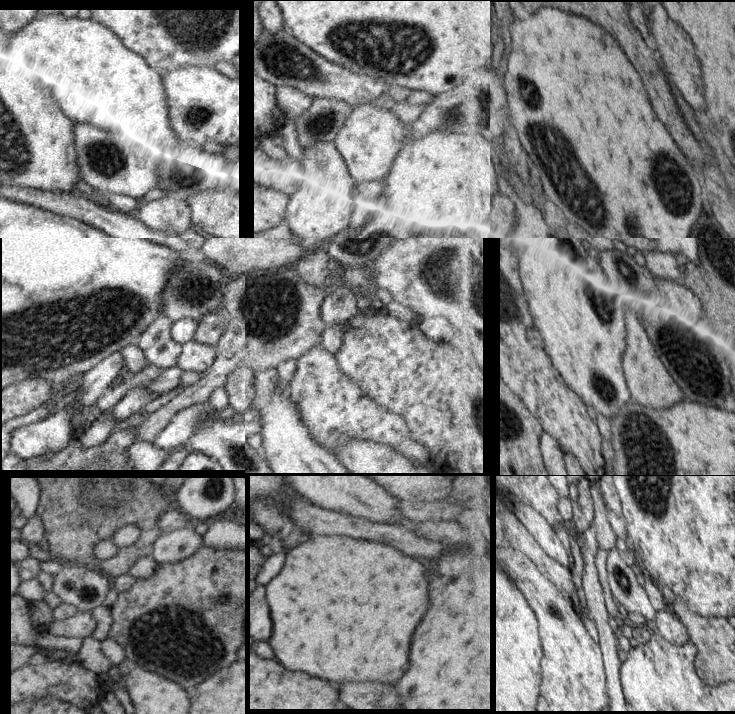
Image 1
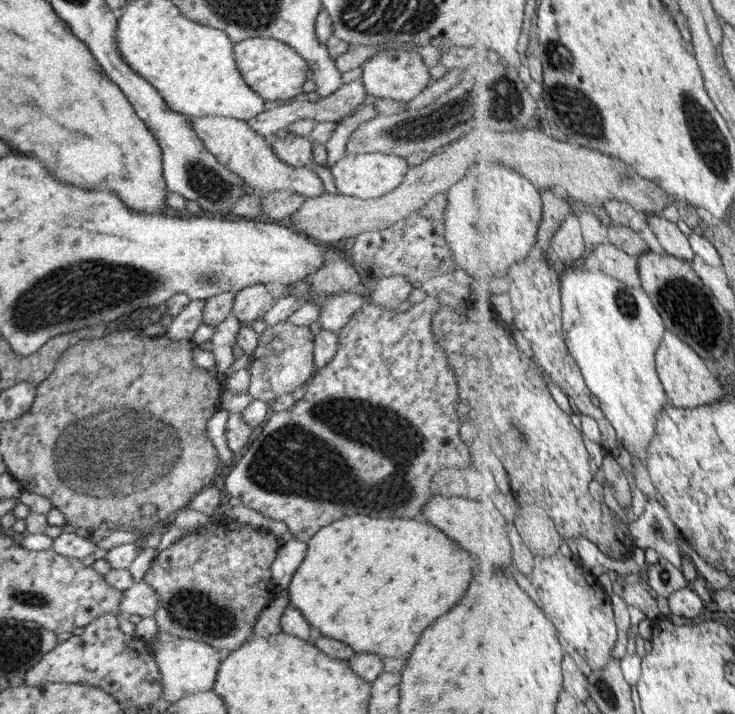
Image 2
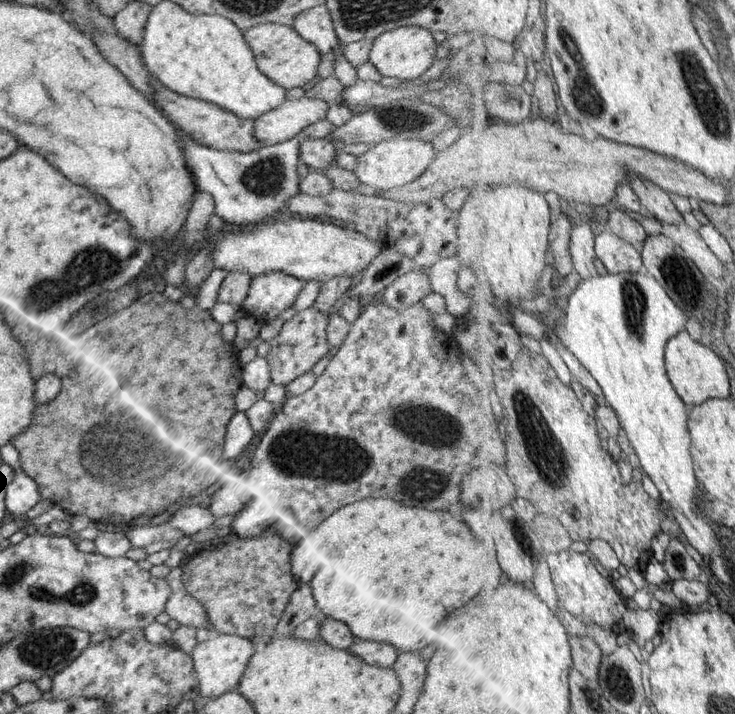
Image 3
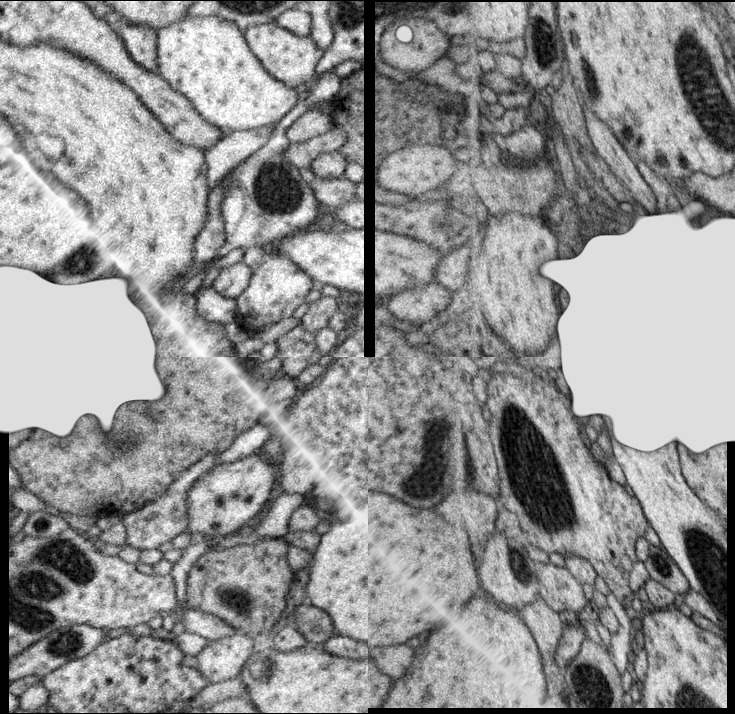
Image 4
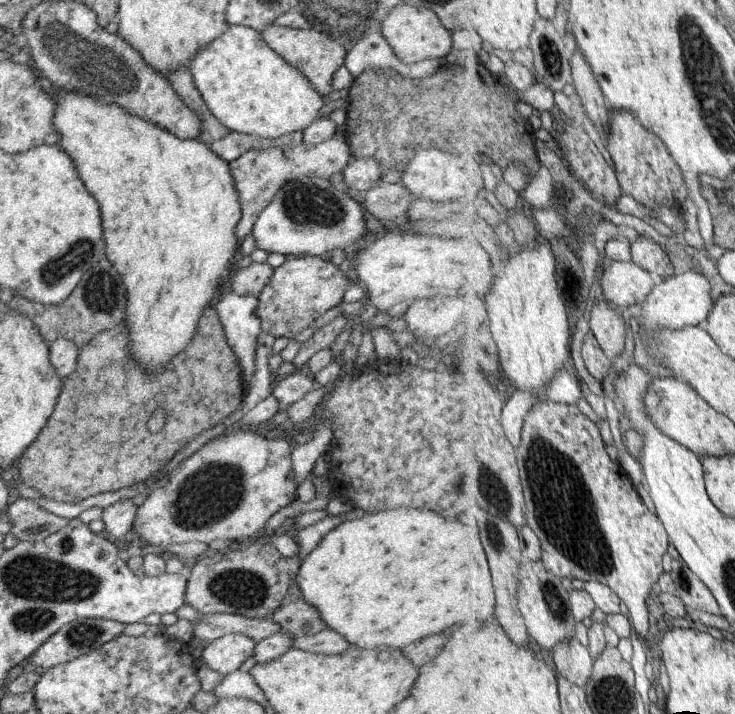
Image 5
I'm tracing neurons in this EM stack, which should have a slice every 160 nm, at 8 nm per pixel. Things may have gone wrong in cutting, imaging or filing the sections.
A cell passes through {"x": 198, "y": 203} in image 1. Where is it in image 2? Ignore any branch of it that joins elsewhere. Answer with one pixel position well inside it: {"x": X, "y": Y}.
{"x": 230, "y": 141}

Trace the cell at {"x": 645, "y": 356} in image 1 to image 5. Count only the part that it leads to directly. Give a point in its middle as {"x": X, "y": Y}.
{"x": 674, "y": 406}

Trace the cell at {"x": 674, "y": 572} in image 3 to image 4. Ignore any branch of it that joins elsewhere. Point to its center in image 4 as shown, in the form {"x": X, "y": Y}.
{"x": 661, "y": 566}

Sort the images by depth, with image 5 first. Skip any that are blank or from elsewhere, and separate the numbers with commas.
5, 4, 3, 2, 1

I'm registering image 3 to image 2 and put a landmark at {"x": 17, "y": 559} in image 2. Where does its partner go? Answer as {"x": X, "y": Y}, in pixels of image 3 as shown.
{"x": 30, "y": 560}

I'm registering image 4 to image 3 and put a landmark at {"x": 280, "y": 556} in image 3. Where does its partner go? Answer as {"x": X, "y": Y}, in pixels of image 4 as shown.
{"x": 266, "y": 557}

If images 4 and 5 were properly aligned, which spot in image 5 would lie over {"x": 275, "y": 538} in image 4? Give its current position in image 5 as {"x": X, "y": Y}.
{"x": 262, "y": 535}

